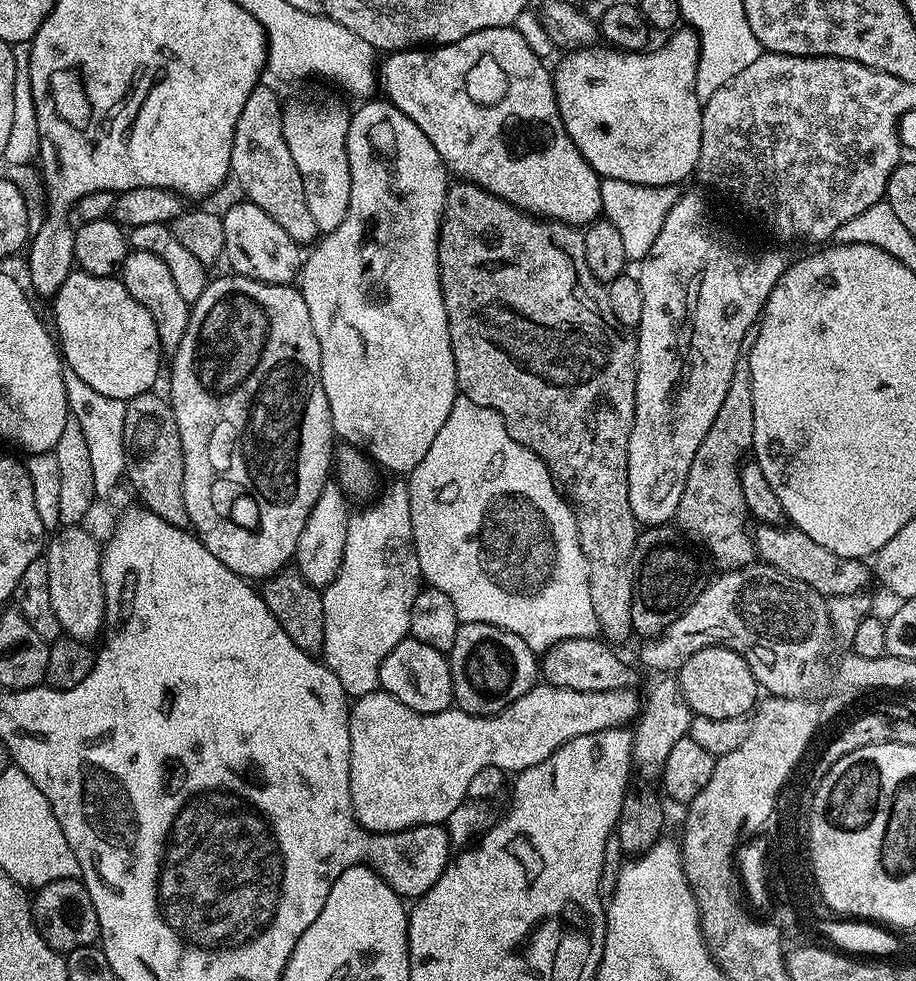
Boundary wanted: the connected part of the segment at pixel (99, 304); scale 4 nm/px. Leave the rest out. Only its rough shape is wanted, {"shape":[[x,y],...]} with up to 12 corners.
{"shape":[[73,270],[54,304],[62,359],[125,402],[157,387],[150,310]]}

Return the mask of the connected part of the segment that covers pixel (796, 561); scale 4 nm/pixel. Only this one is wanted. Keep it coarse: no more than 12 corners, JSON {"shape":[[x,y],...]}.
{"shape":[[760,524],[754,552],[819,596],[869,586],[864,560],[842,558],[795,526]]}

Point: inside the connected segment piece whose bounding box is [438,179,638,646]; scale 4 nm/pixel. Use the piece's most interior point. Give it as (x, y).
(569, 399)

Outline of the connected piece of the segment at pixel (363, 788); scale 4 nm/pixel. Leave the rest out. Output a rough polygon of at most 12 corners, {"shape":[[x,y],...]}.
{"shape":[[537,683],[493,716],[355,697],[359,827],[444,824],[478,770],[519,774],[639,717]]}

